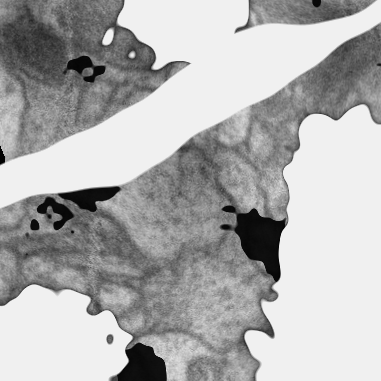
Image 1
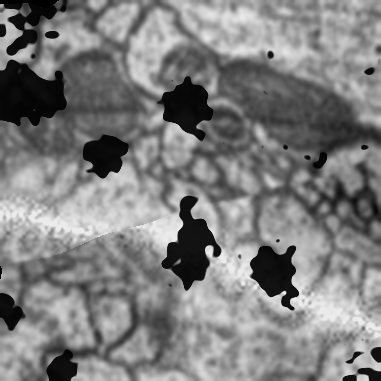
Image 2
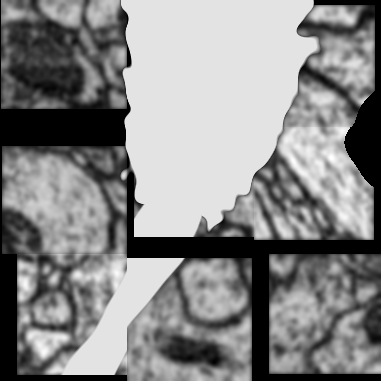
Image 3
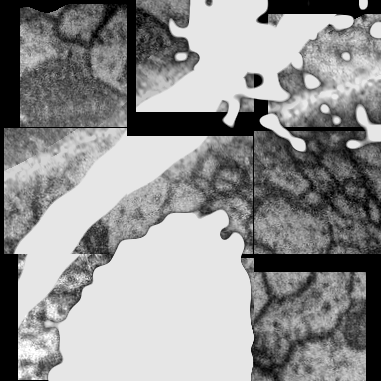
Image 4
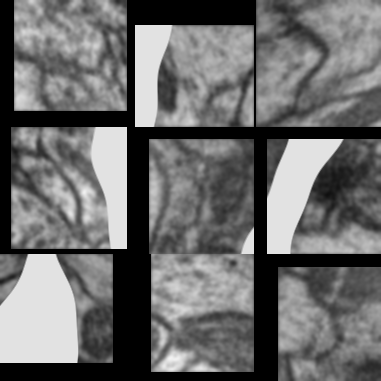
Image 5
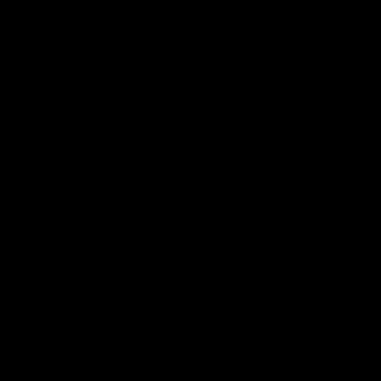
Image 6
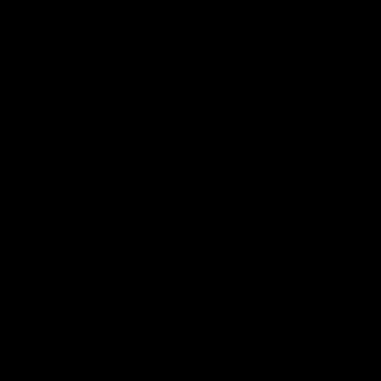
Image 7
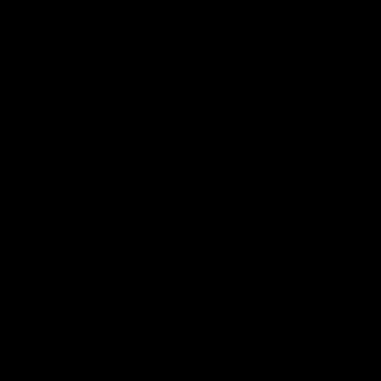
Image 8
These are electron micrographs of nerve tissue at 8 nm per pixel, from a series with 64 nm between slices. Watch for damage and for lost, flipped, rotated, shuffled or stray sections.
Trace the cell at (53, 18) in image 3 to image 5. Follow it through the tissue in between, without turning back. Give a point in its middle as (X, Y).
(4, 265)

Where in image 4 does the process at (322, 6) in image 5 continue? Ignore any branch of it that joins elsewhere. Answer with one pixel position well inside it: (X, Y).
(302, 239)

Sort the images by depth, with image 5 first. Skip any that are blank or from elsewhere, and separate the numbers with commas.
5, 4, 2, 1, 3

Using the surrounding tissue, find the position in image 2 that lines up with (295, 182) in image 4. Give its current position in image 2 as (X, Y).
(309, 192)

